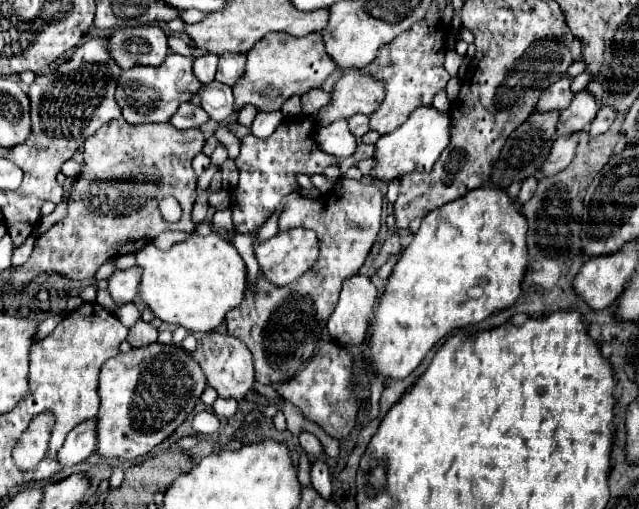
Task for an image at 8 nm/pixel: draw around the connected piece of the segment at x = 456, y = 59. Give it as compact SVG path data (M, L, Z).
M447 51L445 53L445 69L451 77L457 77L457 69L461 65L461 57L455 51Z

